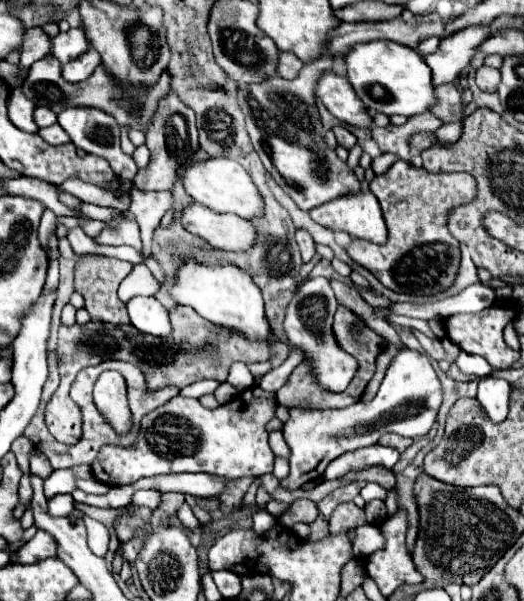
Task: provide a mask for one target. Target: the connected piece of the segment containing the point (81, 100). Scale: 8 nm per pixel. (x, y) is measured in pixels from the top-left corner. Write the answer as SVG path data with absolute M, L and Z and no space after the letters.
M46 55L44 59L36 61L30 67L28 79L22 85L22 91L28 99L32 99L36 105L52 109L54 113L60 113L66 107L96 107L96 109L102 109L102 111L114 115L114 119L118 121L120 127L130 123L132 129L142 129L142 131L146 131L158 99L162 95L166 95L168 89L170 89L170 77L166 73L162 73L160 81L154 87L150 87L150 91L146 91L146 95L138 95L134 91L118 91L118 87L114 87L110 83L110 79L106 79L106 71L102 71L102 67L98 67L86 81L68 83L62 77L60 63L56 65L56 59L52 55Z

